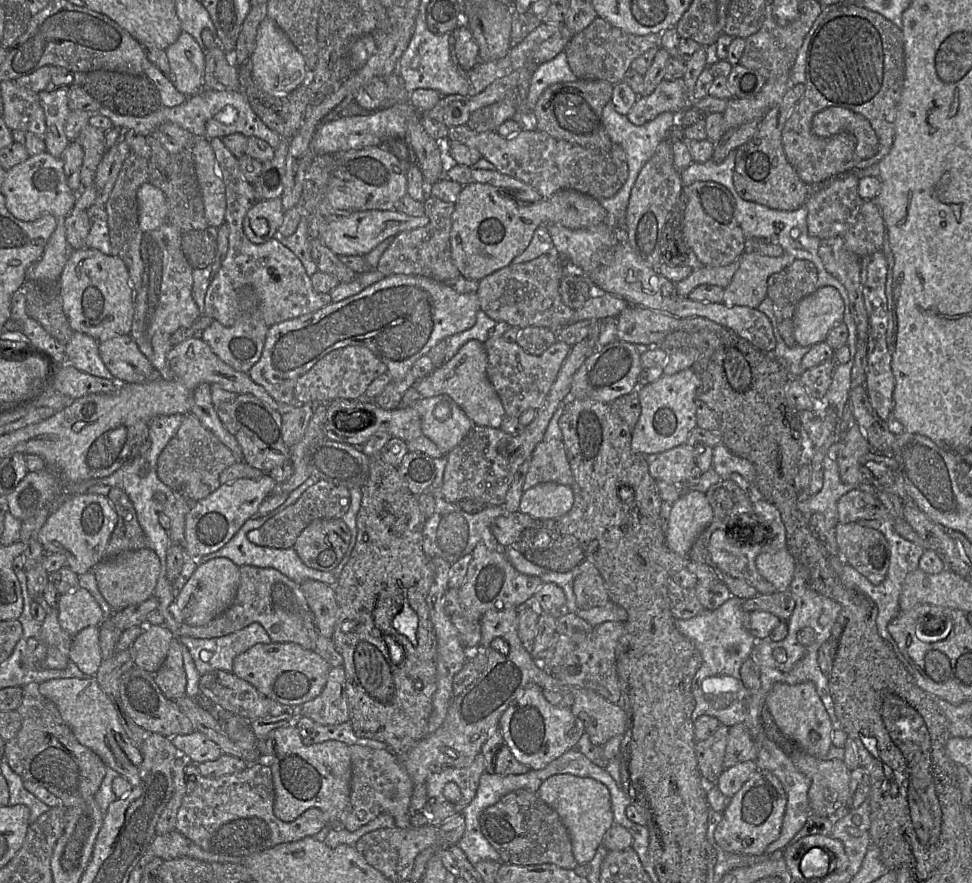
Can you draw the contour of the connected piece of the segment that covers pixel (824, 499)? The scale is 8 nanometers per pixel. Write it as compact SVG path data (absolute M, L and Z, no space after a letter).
M827 455L824 459L822 488L816 494L798 494L798 507L807 516L821 513L825 518L827 528L835 530L838 524L838 500L857 487L841 480L835 458Z

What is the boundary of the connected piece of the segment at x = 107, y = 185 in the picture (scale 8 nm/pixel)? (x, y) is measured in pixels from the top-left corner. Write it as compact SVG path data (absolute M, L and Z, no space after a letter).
M124 139L105 152L96 171L94 185L97 189L97 197L94 205L87 210L91 221L95 216L99 216L99 213L104 212L105 204L113 190L124 161L130 153L130 147Z

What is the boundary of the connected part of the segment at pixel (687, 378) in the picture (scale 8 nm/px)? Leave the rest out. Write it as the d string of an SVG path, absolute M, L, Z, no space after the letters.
M687 368L638 387L641 414L631 432L631 450L636 454L650 455L686 443L691 431L697 427L695 400L699 386L699 377L692 368Z

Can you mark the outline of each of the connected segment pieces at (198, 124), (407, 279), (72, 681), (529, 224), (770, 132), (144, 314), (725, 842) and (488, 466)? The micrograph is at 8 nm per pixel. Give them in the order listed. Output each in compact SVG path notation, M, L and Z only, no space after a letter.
M202 90L194 96L188 97L186 102L176 107L161 107L158 111L145 118L118 115L102 106L98 114L109 118L115 127L149 136L163 123L170 122L180 126L199 138L211 140L223 138L234 133L241 133L247 138L258 137L276 149L282 137L270 129L261 118L252 110L252 107L241 91L234 90Z
M394 274L370 285L360 293L298 318L271 325L267 331L262 355L249 370L251 379L281 404L293 404L297 379L309 371L329 352L350 345L364 346L388 368L392 381L402 381L413 364L444 339L471 328L480 310L476 293L459 293L450 286L421 275Z
M95 676L50 679L39 684L39 692L56 705L63 721L81 745L93 751L106 767L118 772L132 787L139 785L139 768L143 759L141 752L125 734L113 703Z
M490 184L463 185L454 204L451 228L451 257L461 274L471 280L484 277L512 263L529 245L539 226L559 224L583 229L607 221L607 211L592 196L571 189L557 191L534 203L520 203Z
M803 83L791 84L778 104L761 118L757 132L735 150L733 182L737 194L744 200L783 211L797 210L807 201L810 187L800 179L788 162L782 144L784 124L804 92Z
M168 222L143 233L141 257L144 264L141 289L135 296L135 312L130 335L156 371L156 377L170 381L174 374L168 366L167 354L173 347L170 338L180 328L198 319L199 308L192 297L193 268L181 249L183 233Z
M758 769L731 797L723 811L722 820L714 832L716 844L729 853L762 855L780 836L786 805L787 795L779 779L769 771Z
M584 339L573 345L563 362L558 376L542 405L536 410L533 421L519 435L512 435L500 428L473 426L463 440L446 456L440 493L445 500L457 503L462 499L483 501L488 506L503 506L506 494L519 467L530 459L535 447L543 441L545 431L557 408L570 396L574 375L585 360L593 353L593 344Z

